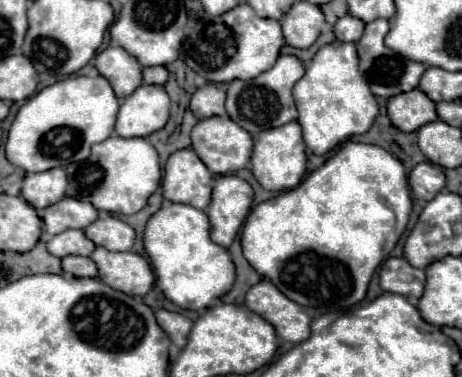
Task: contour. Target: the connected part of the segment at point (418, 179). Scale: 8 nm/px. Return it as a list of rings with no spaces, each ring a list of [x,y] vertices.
[[[418,163],[410,171],[408,183],[410,183],[410,191],[416,199],[430,201],[436,197],[438,191],[444,189],[444,183],[446,183],[444,169],[434,163]]]

